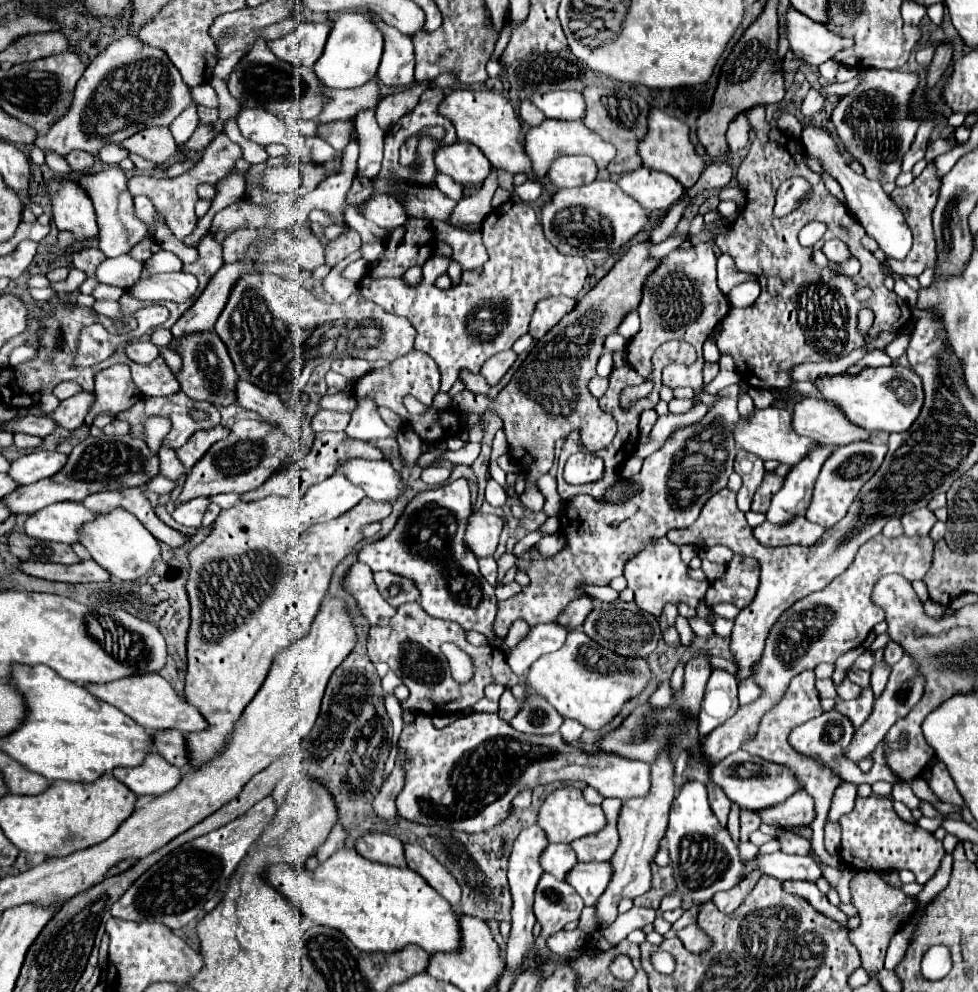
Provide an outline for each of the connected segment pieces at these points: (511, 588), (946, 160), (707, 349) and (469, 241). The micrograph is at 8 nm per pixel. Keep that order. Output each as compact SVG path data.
M510 582L510 584L504 584L504 586L495 588L495 595L498 600L508 600L508 598L512 598L518 592L520 592L520 586L516 582Z
M946 152L946 154L942 154L942 156L938 156L938 158L932 160L934 166L936 166L936 170L938 170L938 178L942 178L944 174L948 174L950 168L958 162L958 158L952 158L950 154L952 154L952 152Z
M712 340L704 342L704 360L710 364L716 364L720 360L720 350L716 348L716 344Z
M438 230L438 238L444 240L444 242L448 242L452 246L452 260L458 262L462 270L478 270L478 268L484 266L484 262L488 258L488 252L486 252L486 248L482 244L480 232L468 234L464 230Z

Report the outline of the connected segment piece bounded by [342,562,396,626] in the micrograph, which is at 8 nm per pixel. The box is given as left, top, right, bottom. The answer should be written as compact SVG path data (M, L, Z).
M354 562L348 568L348 572L344 574L342 586L356 600L356 608L360 610L362 616L366 616L366 620L370 624L386 626L390 622L390 618L396 614L396 608L392 608L378 594L376 584L372 580L372 570L366 564Z

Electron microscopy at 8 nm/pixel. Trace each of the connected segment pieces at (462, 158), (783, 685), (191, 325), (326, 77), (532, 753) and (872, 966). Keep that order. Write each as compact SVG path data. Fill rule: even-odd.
M468 142L442 146L436 152L434 162L442 174L454 178L454 182L464 188L480 188L486 176L492 172L492 166L482 150Z
M878 534L860 546L856 560L840 576L836 576L830 586L794 602L794 606L790 606L790 610L786 610L782 618L778 618L778 622L770 628L762 658L758 666L754 666L754 674L750 674L750 678L762 690L760 698L742 706L730 720L714 728L704 738L702 752L706 760L718 762L728 754L740 750L748 742L748 738L754 738L754 730L758 730L762 714L766 714L766 710L774 708L782 700L794 676L804 670L814 670L820 662L836 662L838 656L856 646L862 646L872 628L884 620L884 610L874 606L870 600L874 584L884 574L892 572L906 576L906 580L922 580L932 566L932 556L934 542L930 536L886 538Z
M242 262L224 264L222 270L218 270L218 274L214 274L214 278L208 282L208 286L200 294L200 298L192 304L192 308L188 308L188 312L170 328L174 338L214 330L218 314L226 306L228 294L244 270L246 266Z
M342 12L334 18L324 54L314 64L314 72L328 88L356 88L376 76L384 50L384 34L368 12Z
M418 714L414 724L404 726L398 744L400 750L408 752L410 758L410 764L406 766L406 784L404 790L398 794L396 802L398 814L406 820L414 820L426 826L438 824L446 828L466 830L472 834L490 830L494 824L502 822L510 814L510 802L520 790L558 780L582 780L590 784L594 790L598 790L604 798L620 798L624 802L630 798L644 798L644 794L650 790L650 766L646 762L628 760L604 752L594 752L588 756L564 744L560 734L522 734L504 720L500 720L498 714L462 716L446 728L436 728L428 714Z
M860 872L860 874L856 874L852 878L850 892L852 892L852 904L860 912L862 924L860 924L858 930L849 930L849 939L859 951L861 967L871 975L872 972L881 970L884 967L884 956L886 956L886 950L888 950L888 942L894 936L894 932L898 932L904 924L908 924L906 914L914 912L916 900L906 896L904 892L888 886L880 878L880 874L876 874L876 872ZM902 908L904 908L904 912L900 912Z

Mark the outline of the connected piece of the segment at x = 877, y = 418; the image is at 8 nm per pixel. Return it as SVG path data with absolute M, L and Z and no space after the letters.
M880 366L880 368L864 368L860 374L822 374L812 380L824 400L842 408L842 414L854 422L854 426L862 426L864 430L884 430L884 432L904 432L912 426L916 416L920 414L924 392L918 374L904 366Z

